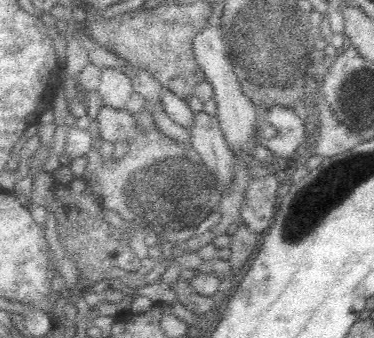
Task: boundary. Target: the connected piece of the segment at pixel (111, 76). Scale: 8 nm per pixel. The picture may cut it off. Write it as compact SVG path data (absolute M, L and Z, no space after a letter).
M118 68L101 70L99 86L96 90L101 95L102 104L114 109L126 109L133 93L131 79Z

